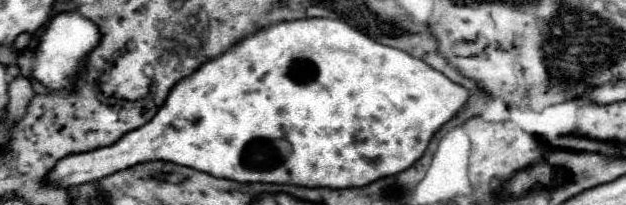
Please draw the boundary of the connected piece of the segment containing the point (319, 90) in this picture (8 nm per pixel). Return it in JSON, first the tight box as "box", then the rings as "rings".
{"box":[46,19,470,189],"rings":[[[300,19],[300,21],[282,21],[276,23],[272,27],[260,29],[258,33],[242,39],[240,43],[236,43],[230,51],[226,51],[224,55],[208,61],[206,65],[202,65],[198,71],[194,71],[190,77],[182,79],[168,95],[164,107],[156,113],[156,117],[146,123],[144,127],[126,133],[122,139],[118,139],[118,143],[110,145],[110,147],[100,147],[94,151],[86,151],[86,153],[74,153],[68,155],[64,159],[60,159],[46,175],[46,183],[56,185],[56,187],[74,187],[74,185],[82,185],[82,183],[94,183],[100,181],[102,177],[108,177],[116,171],[128,169],[132,165],[138,163],[146,163],[146,161],[170,161],[170,163],[178,163],[178,165],[186,165],[204,173],[210,173],[214,177],[224,177],[224,179],[232,179],[232,181],[240,181],[240,183],[286,183],[286,185],[302,185],[302,187],[328,187],[328,189],[346,189],[346,187],[364,187],[376,179],[388,177],[388,175],[396,175],[400,171],[404,171],[406,167],[410,167],[414,161],[418,161],[422,157],[422,153],[426,151],[432,135],[444,125],[448,123],[452,117],[456,117],[468,103],[470,99],[470,91],[454,81],[450,81],[446,75],[442,75],[440,71],[434,71],[430,65],[422,63],[422,59],[414,59],[412,55],[398,51],[394,47],[386,47],[380,43],[374,43],[374,39],[370,39],[368,35],[362,35],[358,29],[350,27],[348,23],[336,21],[336,19]]]}

